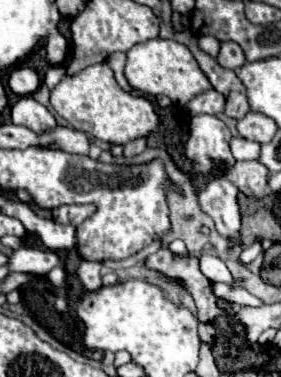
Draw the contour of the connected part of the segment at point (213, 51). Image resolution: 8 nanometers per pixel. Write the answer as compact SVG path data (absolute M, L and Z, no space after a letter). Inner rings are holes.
M199 36L199 48L215 58L219 52L219 40L215 40L213 36Z

